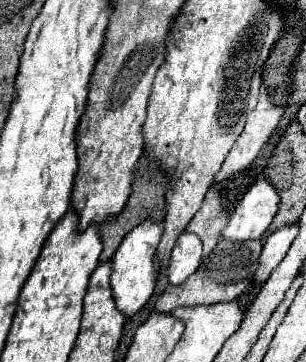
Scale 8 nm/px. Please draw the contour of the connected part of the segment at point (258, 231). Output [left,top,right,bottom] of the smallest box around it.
[221,180,279,242]

